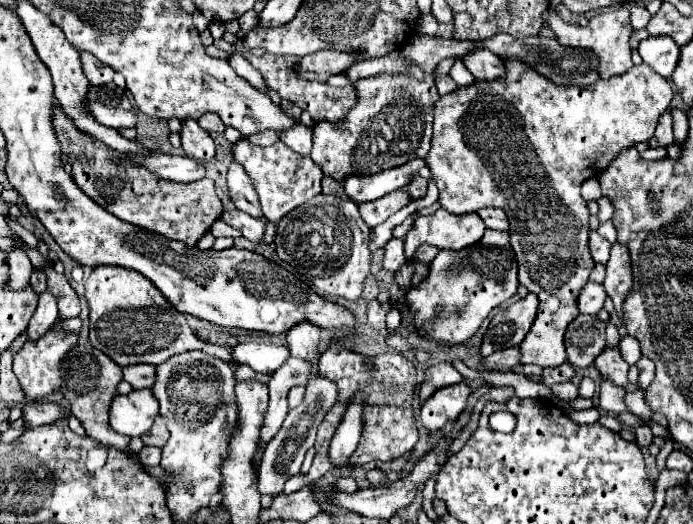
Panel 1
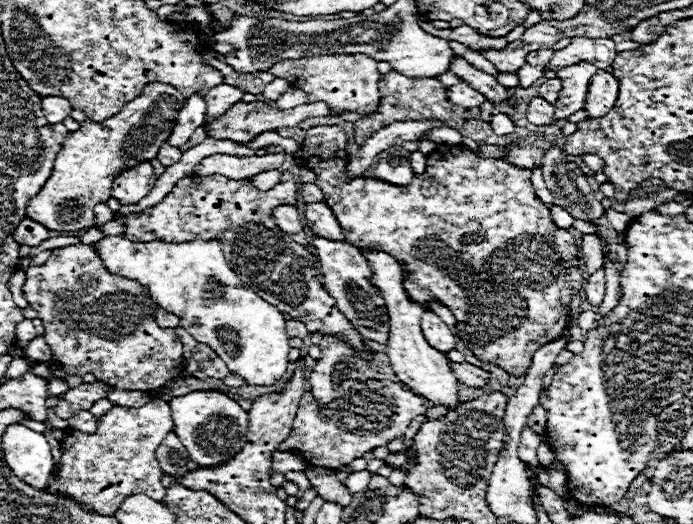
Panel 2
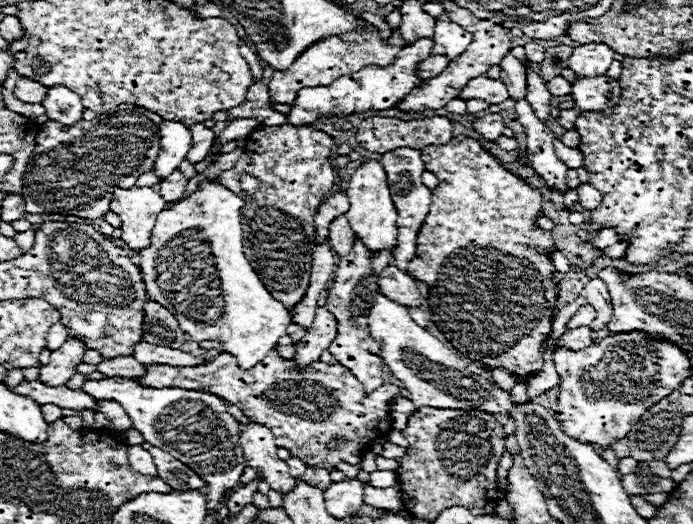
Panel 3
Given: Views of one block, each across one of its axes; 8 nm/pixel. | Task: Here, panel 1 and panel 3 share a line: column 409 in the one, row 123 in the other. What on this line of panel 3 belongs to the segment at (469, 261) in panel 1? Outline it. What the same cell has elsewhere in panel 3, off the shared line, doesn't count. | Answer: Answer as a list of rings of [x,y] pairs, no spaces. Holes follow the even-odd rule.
[[[422,38],[410,46],[404,46],[398,52],[396,60],[386,68],[368,66],[368,68],[362,68],[360,72],[354,72],[350,76],[342,76],[340,80],[336,80],[328,88],[304,88],[304,90],[300,90],[296,104],[292,106],[292,112],[288,114],[288,124],[292,124],[292,126],[312,124],[316,120],[316,116],[320,116],[324,112],[332,112],[336,116],[348,116],[348,114],[364,112],[364,110],[394,108],[398,104],[398,100],[404,100],[404,96],[408,96],[408,92],[426,84],[426,80],[420,80],[420,76],[416,72],[416,64],[430,56],[432,46],[434,46],[434,42],[430,38]]]

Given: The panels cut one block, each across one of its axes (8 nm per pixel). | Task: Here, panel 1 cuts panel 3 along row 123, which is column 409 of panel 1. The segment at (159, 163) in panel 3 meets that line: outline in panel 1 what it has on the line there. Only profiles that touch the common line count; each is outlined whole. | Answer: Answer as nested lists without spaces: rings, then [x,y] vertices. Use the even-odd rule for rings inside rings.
[[[414,160],[404,164],[404,168],[394,168],[392,172],[378,172],[376,176],[348,176],[344,182],[344,192],[356,204],[378,200],[380,196],[394,192],[406,186],[420,168],[426,166],[426,160]]]

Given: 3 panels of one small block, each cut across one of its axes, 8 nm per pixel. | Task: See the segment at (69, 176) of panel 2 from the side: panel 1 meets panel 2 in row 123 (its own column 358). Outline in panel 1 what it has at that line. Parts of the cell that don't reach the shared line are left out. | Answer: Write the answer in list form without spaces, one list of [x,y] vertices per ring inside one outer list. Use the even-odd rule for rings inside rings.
[[[380,74],[380,76],[370,76],[370,78],[362,78],[356,84],[358,90],[358,104],[356,108],[352,108],[352,112],[348,112],[346,120],[342,120],[340,124],[332,124],[332,122],[318,122],[314,126],[314,146],[312,146],[312,154],[310,158],[324,170],[326,176],[332,176],[334,180],[344,180],[346,176],[366,176],[366,174],[376,174],[382,170],[392,170],[398,168],[410,160],[416,158],[426,158],[430,148],[432,148],[432,112],[434,112],[434,104],[438,102],[440,94],[436,90],[436,86],[432,84],[432,80],[412,80],[410,76],[388,76],[388,74]]]

